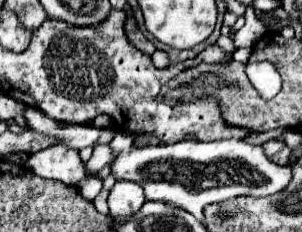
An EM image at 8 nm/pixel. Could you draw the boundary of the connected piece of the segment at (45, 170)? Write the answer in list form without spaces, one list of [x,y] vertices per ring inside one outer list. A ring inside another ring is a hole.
[[[58,144],[31,154],[27,168],[41,178],[53,178],[71,186],[77,186],[85,176],[84,162],[78,151]]]

